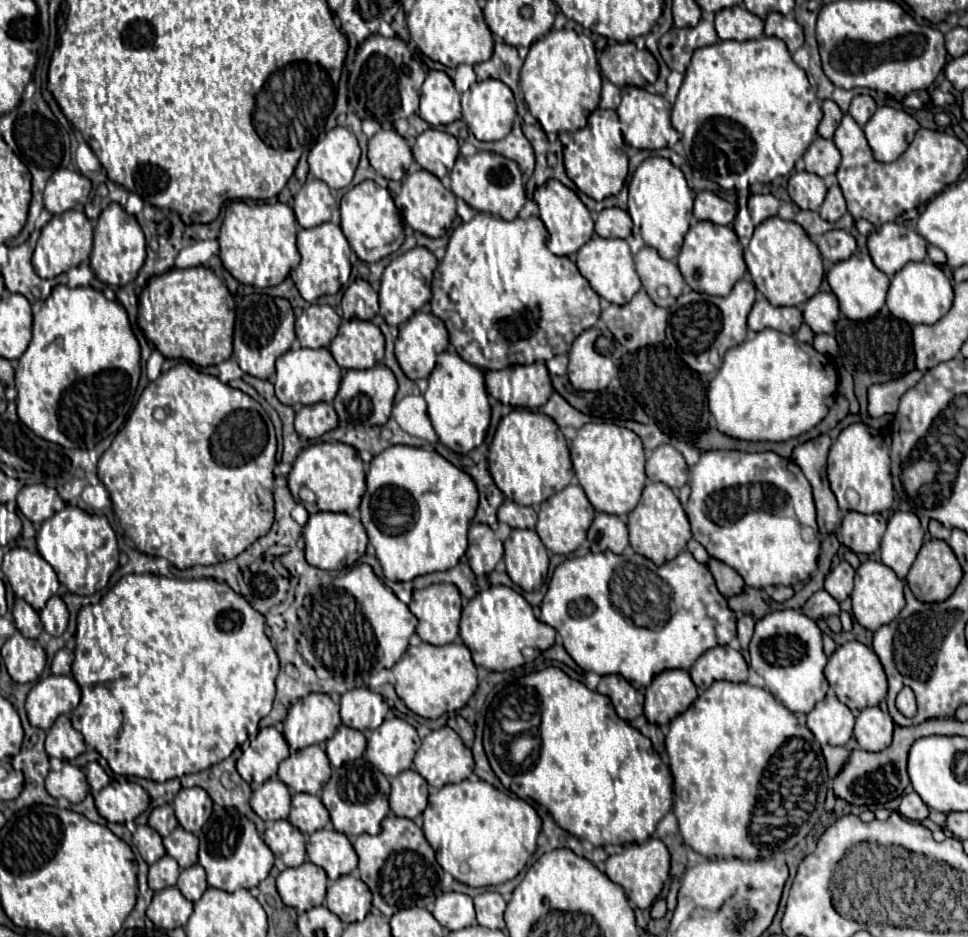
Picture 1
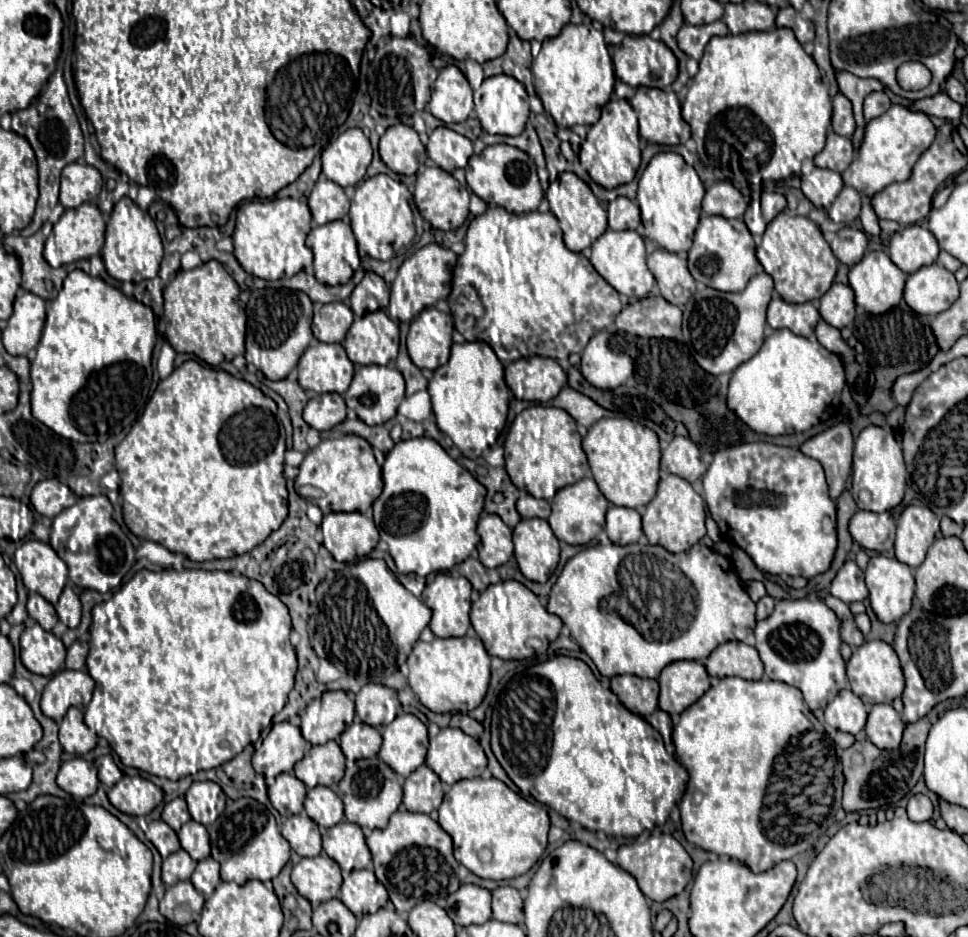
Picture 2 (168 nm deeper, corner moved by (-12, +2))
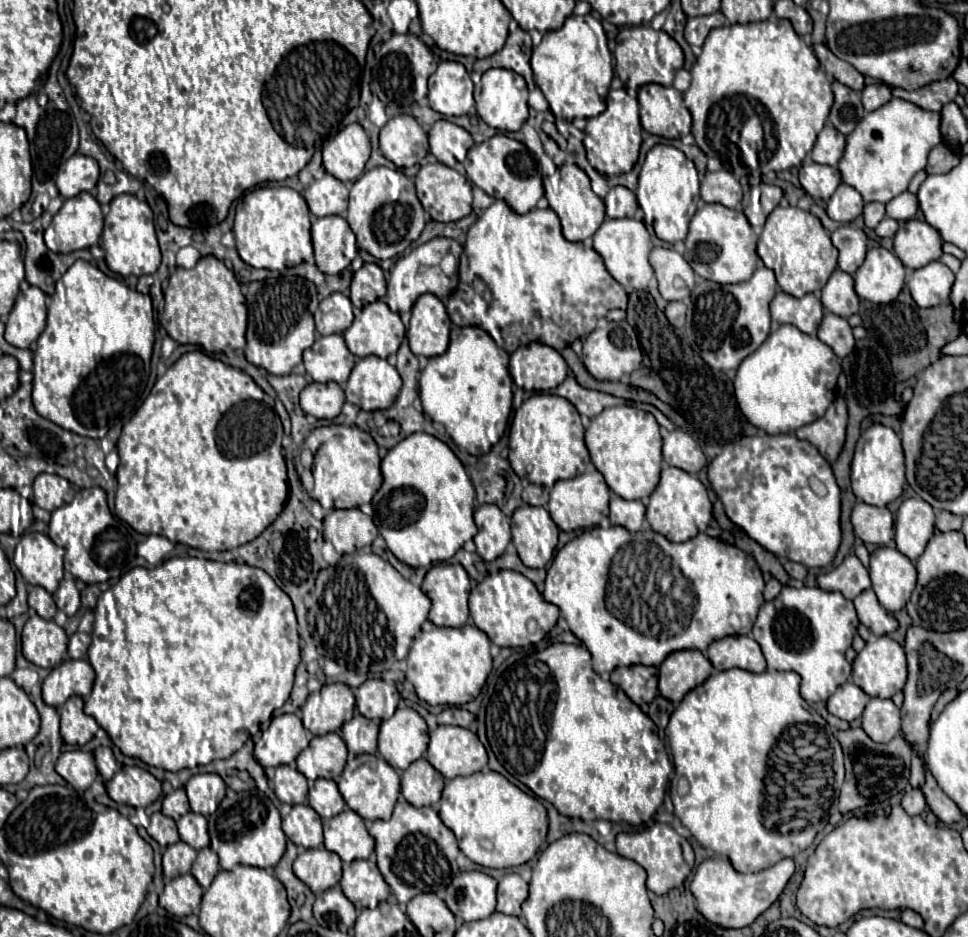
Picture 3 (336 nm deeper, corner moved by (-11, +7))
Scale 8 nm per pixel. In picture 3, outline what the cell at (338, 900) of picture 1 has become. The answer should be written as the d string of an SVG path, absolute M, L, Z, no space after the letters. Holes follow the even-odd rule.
M369 859L353 861L345 867L341 877L341 889L357 909L375 909L381 901L389 897L389 885L381 877L377 865Z

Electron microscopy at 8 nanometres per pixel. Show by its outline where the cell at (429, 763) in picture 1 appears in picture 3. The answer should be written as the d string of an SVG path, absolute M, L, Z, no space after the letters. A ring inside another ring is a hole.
M439 725L429 733L427 761L445 777L473 775L487 765L487 751L477 735L455 725Z

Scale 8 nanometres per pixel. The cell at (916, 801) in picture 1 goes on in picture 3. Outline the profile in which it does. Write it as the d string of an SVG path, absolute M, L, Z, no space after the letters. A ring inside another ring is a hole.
M911 789L905 793L901 805L909 815L921 815L923 809L927 807L927 801L925 801L925 795L921 793L921 789Z

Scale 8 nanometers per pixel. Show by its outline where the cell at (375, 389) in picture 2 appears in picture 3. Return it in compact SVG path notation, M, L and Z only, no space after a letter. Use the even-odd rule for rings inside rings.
M379 357L359 359L345 385L349 403L363 411L385 411L401 391L401 377L393 365Z

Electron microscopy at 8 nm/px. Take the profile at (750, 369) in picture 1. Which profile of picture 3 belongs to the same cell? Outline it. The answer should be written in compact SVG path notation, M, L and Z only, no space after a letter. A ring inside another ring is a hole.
M781 325L775 333L771 333L765 343L753 351L745 361L739 365L733 387L735 387L735 399L741 409L741 413L753 423L755 427L767 431L767 433L789 433L799 429L801 425L807 425L821 417L825 409L831 405L837 389L837 377L841 373L841 359L833 353L833 349L825 343L821 343L817 337L811 337L807 333L801 333L793 325Z

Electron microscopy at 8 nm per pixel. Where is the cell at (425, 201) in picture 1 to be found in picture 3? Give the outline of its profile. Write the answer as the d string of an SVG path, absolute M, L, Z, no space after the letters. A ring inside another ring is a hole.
M427 163L415 175L417 197L433 221L459 221L471 213L471 181L443 163Z

